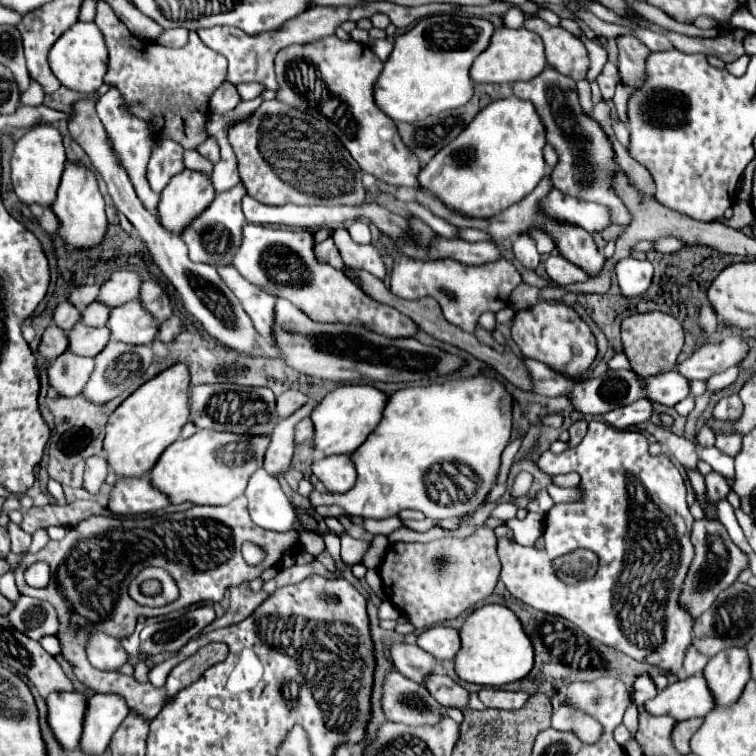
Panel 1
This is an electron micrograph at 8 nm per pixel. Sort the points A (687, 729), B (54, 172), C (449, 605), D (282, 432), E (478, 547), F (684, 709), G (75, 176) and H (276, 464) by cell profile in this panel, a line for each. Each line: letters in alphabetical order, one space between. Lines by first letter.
A
B
C E
D H
F
G

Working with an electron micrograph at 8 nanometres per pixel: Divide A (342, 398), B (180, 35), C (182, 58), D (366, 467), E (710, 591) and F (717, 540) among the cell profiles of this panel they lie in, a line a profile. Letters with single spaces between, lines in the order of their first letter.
A
B
C
D
E F

